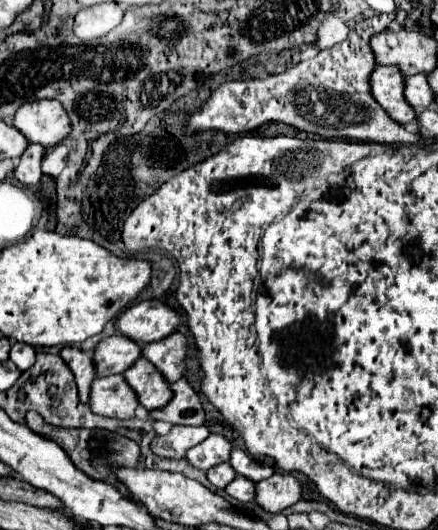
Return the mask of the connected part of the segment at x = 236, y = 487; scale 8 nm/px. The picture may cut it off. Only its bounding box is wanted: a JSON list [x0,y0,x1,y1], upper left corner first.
[225,477,255,503]

